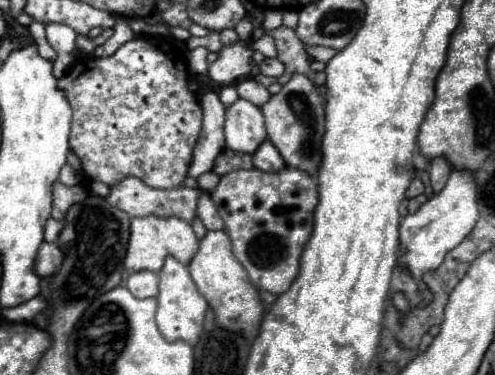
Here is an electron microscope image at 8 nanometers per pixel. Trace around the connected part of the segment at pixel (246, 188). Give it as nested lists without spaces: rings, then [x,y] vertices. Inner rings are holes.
[[[284,167],[280,173],[264,173],[258,169],[250,171],[232,171],[224,175],[216,187],[216,191],[210,195],[218,215],[222,217],[228,237],[232,241],[232,251],[236,259],[244,265],[248,271],[250,281],[260,291],[270,291],[276,295],[282,295],[290,289],[290,283],[298,277],[300,271],[300,257],[302,251],[312,235],[314,229],[314,207],[318,205],[318,183],[314,177],[306,175],[304,171],[296,171],[290,167]]]

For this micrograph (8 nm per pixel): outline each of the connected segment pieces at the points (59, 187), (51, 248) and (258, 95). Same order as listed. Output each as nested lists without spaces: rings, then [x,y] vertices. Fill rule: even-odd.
[[[54,183],[54,203],[52,203],[52,217],[54,219],[64,219],[66,211],[74,205],[80,203],[82,199],[86,199],[86,189],[82,185],[74,185],[74,187],[66,187],[62,183]]]
[[[42,243],[36,257],[36,273],[40,277],[48,277],[60,265],[62,265],[62,249],[56,243]]]
[[[246,77],[242,79],[240,83],[236,83],[236,89],[238,89],[238,95],[250,103],[254,103],[256,107],[262,107],[262,103],[266,103],[270,99],[270,93],[264,85],[260,85],[256,79],[252,77]]]

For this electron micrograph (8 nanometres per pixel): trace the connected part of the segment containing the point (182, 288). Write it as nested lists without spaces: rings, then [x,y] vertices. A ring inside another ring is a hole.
[[[174,257],[166,259],[158,277],[160,277],[160,293],[158,293],[156,323],[158,323],[160,333],[164,335],[166,341],[186,341],[190,345],[196,345],[202,335],[204,315],[210,308],[208,301],[198,293],[194,281],[190,279],[188,267],[182,265],[180,261],[176,261]]]

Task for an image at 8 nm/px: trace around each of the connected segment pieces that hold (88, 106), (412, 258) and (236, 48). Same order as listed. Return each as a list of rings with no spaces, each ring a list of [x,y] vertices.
[[[164,37],[128,41],[112,57],[84,59],[84,63],[72,65],[66,75],[58,79],[58,87],[66,93],[74,111],[70,149],[80,159],[82,171],[90,181],[114,187],[114,183],[126,177],[140,177],[154,189],[182,185],[192,161],[192,147],[200,135],[202,107],[196,93],[188,89],[186,59],[174,41]]]
[[[452,169],[450,179],[440,193],[434,193],[416,213],[406,215],[400,221],[400,257],[398,261],[408,265],[408,271],[418,279],[426,271],[434,271],[444,261],[446,253],[452,251],[470,235],[474,223],[478,221],[478,183],[474,183],[474,173],[466,169]]]
[[[238,41],[236,45],[222,47],[220,57],[208,67],[210,79],[216,87],[228,87],[234,85],[238,79],[246,77],[250,73],[250,59],[252,49],[246,47],[248,43]]]

